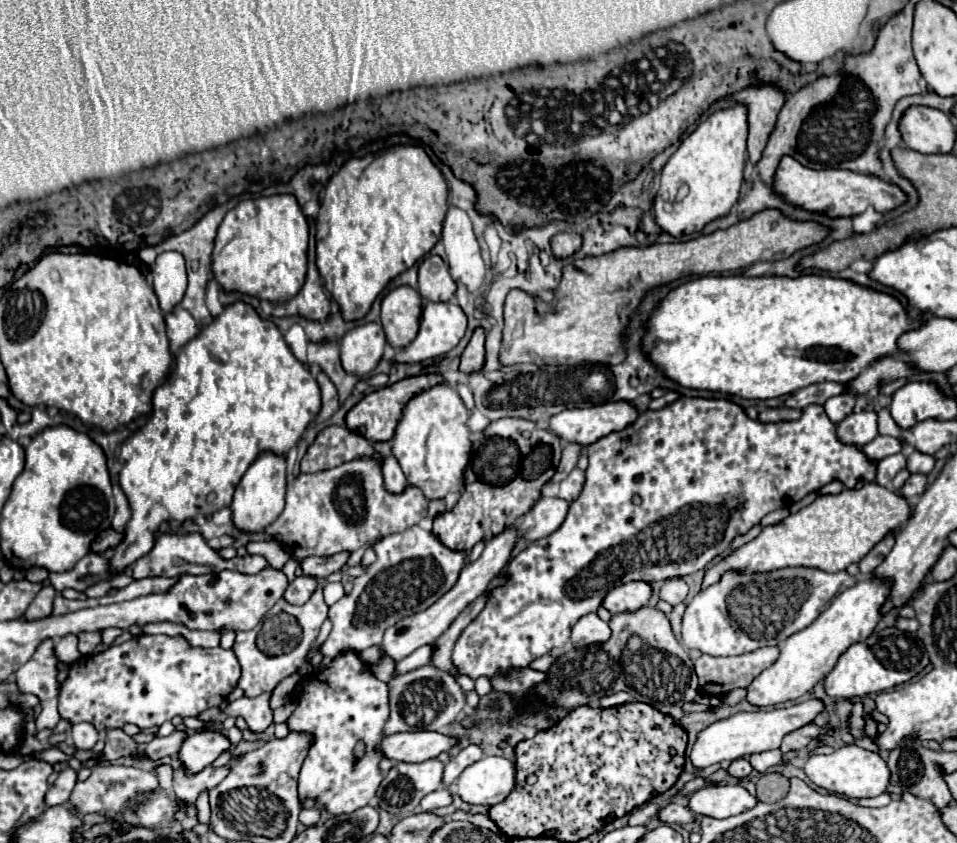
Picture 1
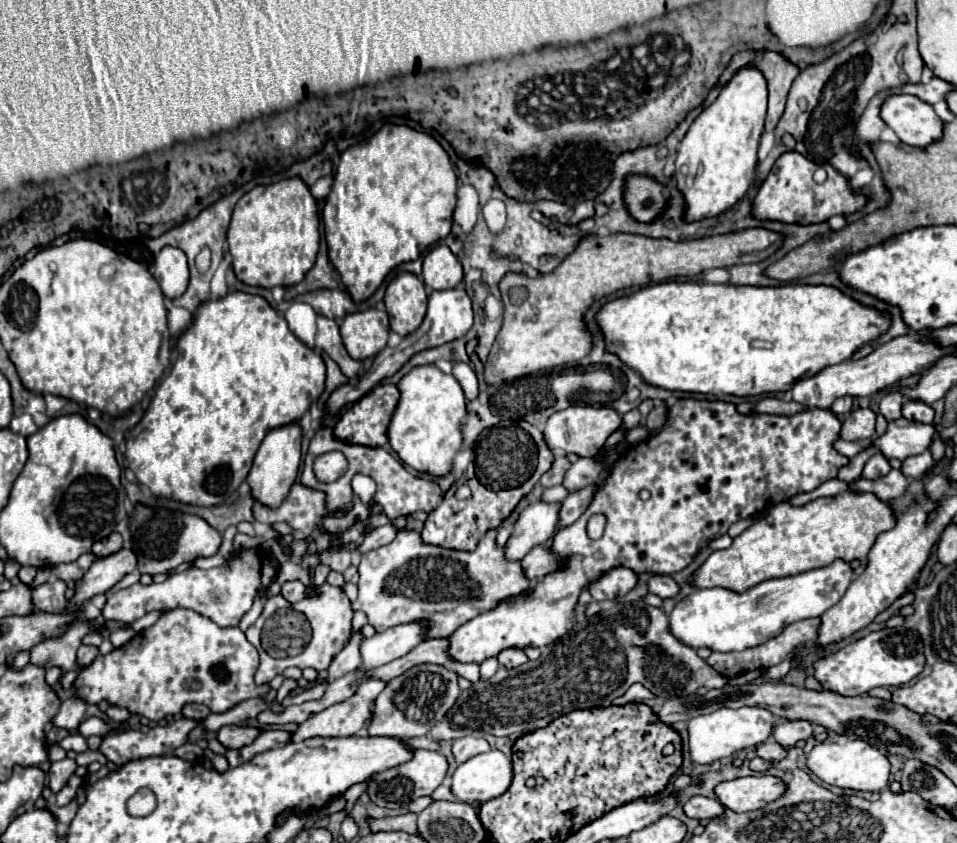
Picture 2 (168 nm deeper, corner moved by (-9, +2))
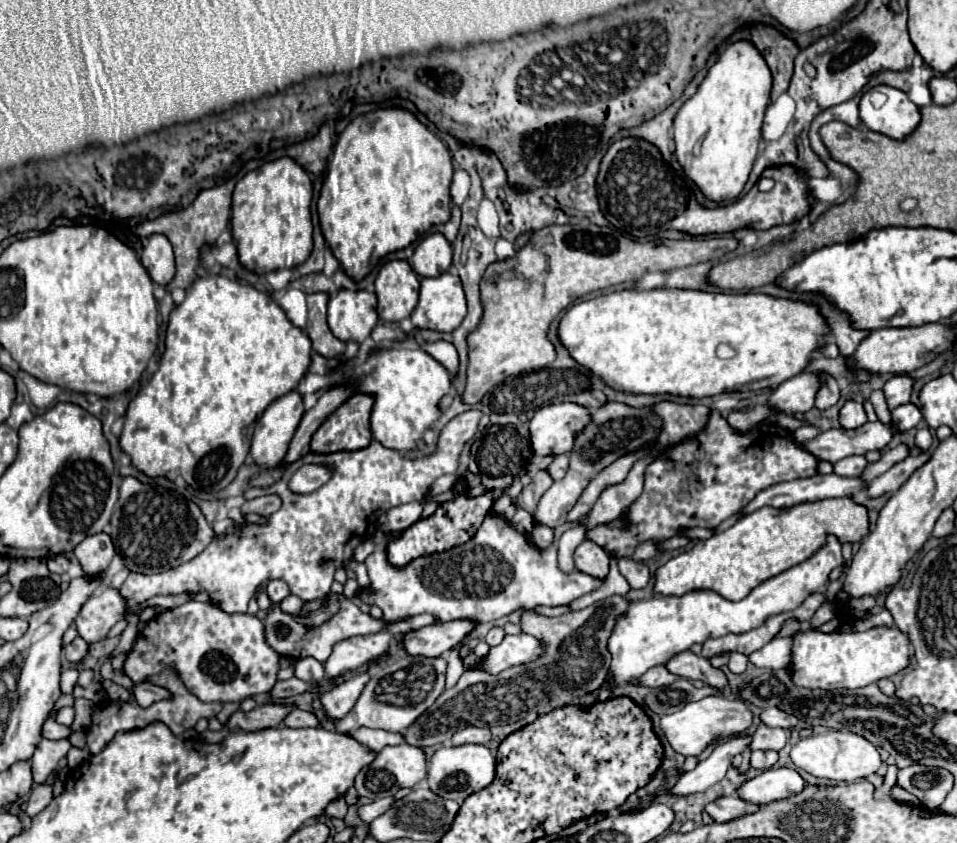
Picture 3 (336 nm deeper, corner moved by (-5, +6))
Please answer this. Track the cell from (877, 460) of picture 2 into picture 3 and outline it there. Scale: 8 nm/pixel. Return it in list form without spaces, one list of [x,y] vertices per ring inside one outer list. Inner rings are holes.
[[[847,456],[839,462],[833,464],[833,472],[837,476],[847,476],[847,478],[855,478],[863,472],[863,468],[867,466],[867,460],[865,456]]]

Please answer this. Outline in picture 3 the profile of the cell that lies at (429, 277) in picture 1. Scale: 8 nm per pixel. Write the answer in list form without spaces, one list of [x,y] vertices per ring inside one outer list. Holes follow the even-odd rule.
[[[433,232],[433,234],[427,234],[415,246],[411,266],[419,276],[435,278],[435,274],[443,274],[449,270],[451,256],[453,256],[451,244],[445,240],[441,232]]]

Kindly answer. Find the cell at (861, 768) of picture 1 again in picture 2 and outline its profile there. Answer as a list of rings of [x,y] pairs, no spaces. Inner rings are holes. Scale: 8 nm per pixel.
[[[821,742],[807,756],[807,766],[819,780],[845,790],[849,788],[857,792],[881,792],[889,786],[891,774],[889,758],[875,750],[873,746],[869,746],[867,742],[847,742],[843,746],[835,742]]]

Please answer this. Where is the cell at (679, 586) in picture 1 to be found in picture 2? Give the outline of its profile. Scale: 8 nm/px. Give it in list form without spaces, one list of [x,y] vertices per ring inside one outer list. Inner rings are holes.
[[[651,576],[649,592],[659,598],[675,598],[681,592],[681,586],[671,576]]]

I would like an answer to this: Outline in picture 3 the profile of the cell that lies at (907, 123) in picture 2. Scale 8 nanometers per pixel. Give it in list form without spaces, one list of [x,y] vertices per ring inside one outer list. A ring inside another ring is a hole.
[[[875,86],[861,96],[859,118],[873,132],[905,138],[919,124],[919,108],[905,92],[893,86]]]

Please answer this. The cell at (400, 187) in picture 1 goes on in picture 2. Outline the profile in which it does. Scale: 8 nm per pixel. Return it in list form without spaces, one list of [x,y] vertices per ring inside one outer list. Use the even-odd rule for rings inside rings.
[[[383,126],[365,144],[351,146],[343,152],[341,164],[333,176],[333,188],[323,208],[325,240],[329,260],[339,272],[341,282],[355,304],[371,298],[383,284],[385,276],[403,262],[417,260],[429,246],[443,240],[453,226],[457,176],[447,152],[425,132],[409,126]]]

